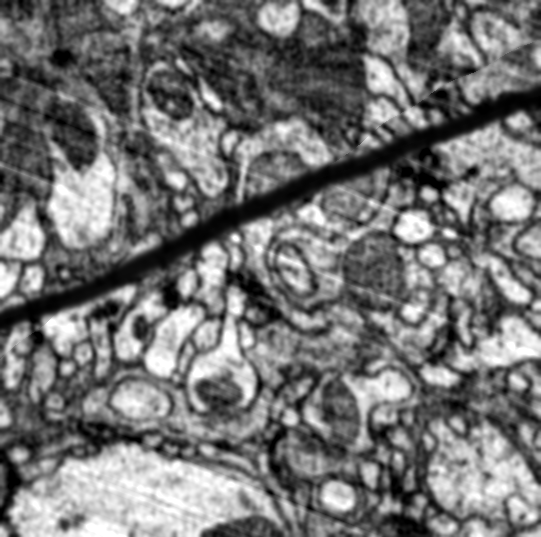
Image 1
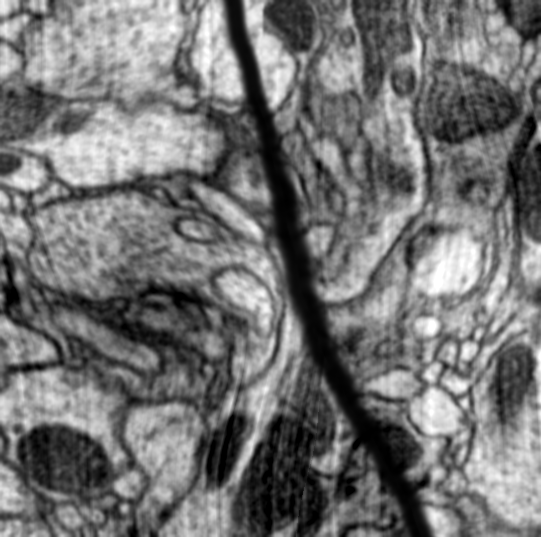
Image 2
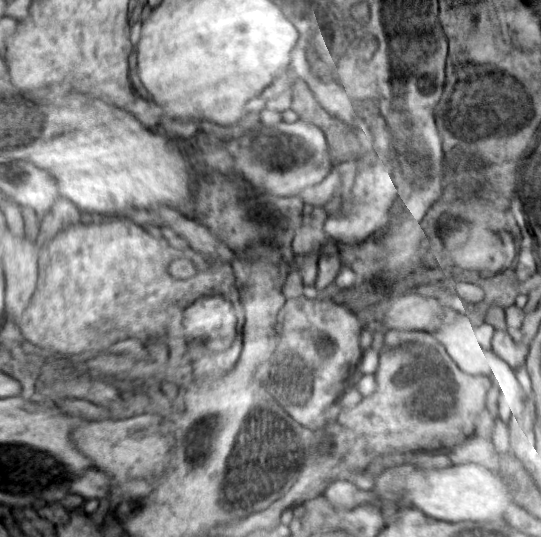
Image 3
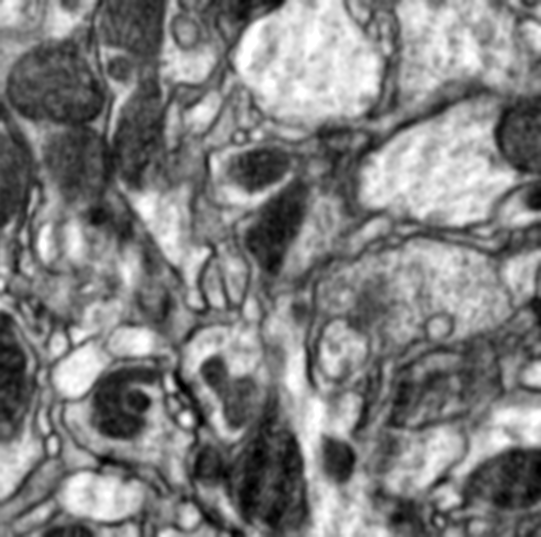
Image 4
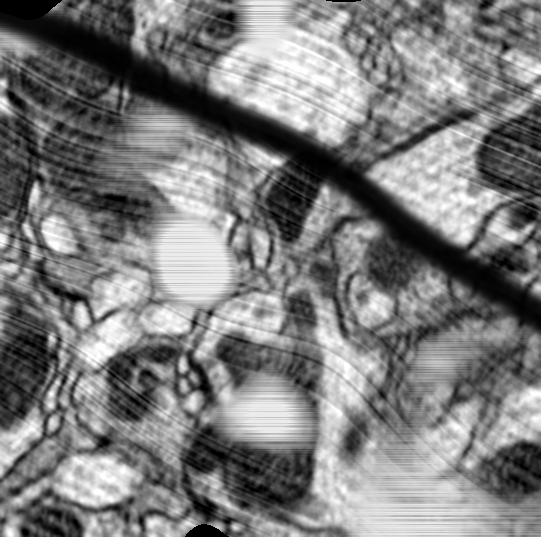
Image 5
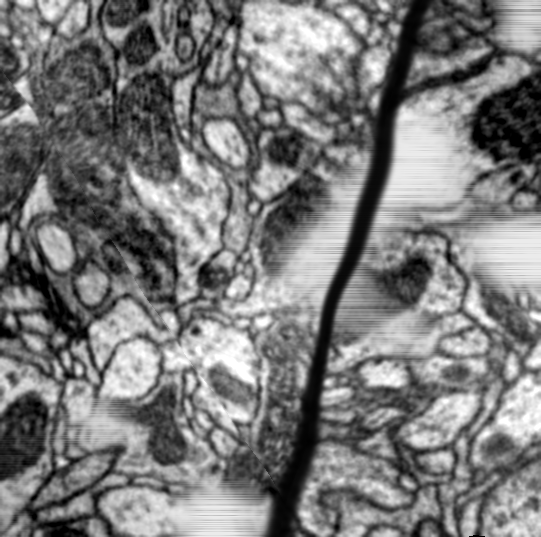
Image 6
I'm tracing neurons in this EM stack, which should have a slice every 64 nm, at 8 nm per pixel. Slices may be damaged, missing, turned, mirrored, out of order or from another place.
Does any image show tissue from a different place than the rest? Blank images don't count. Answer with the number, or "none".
1

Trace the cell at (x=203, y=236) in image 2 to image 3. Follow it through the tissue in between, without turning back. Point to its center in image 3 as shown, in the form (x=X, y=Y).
(x=180, y=269)

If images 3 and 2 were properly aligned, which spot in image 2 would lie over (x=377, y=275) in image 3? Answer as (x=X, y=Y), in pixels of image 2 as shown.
(x=349, y=343)

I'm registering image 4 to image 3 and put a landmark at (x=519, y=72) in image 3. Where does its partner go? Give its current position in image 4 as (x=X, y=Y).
(x=19, y=50)

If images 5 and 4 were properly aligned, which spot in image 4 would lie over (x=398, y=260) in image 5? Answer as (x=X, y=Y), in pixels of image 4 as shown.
(x=377, y=307)

